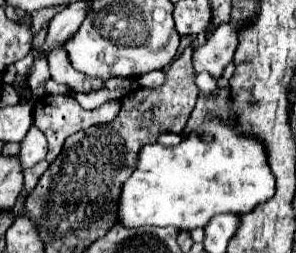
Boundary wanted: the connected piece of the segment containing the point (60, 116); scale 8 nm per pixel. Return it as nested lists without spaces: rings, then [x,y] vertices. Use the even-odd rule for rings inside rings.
[[[49,93],[41,95],[37,99],[35,107],[33,107],[33,117],[37,119],[35,121],[37,129],[47,137],[47,163],[51,163],[59,155],[59,151],[61,151],[61,147],[63,147],[63,143],[65,143],[65,139],[69,135],[73,135],[79,129],[87,129],[91,125],[99,125],[99,123],[113,121],[117,117],[119,109],[121,109],[121,99],[111,99],[111,101],[103,103],[101,107],[97,107],[93,111],[87,111],[87,109],[83,109],[75,101],[73,95],[49,95]]]

